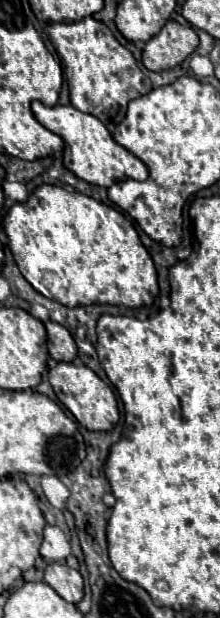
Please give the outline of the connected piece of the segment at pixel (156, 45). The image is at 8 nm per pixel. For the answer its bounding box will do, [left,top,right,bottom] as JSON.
[143,20,199,72]

